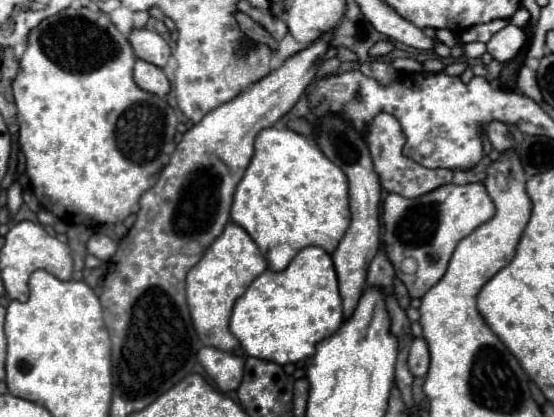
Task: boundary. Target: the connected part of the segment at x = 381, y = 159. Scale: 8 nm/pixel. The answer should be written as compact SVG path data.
M377 114L373 118L373 122L369 124L367 130L367 144L369 144L369 152L375 164L375 172L379 174L381 186L387 192L395 192L403 198L417 198L423 196L439 186L451 184L453 182L453 172L447 168L437 168L437 170L429 170L425 166L421 166L419 162L415 162L413 158L407 158L403 154L403 146L405 146L405 134L399 126L399 120L393 114Z

